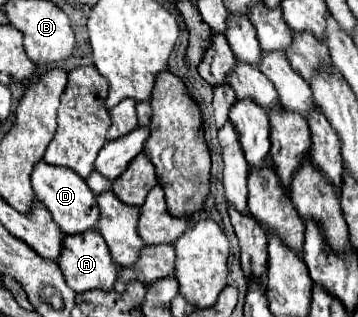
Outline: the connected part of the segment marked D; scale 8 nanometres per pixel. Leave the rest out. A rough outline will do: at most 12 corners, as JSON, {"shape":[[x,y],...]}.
{"shape":[[38,161],[34,195],[62,233],[98,221],[96,195],[72,169]]}

